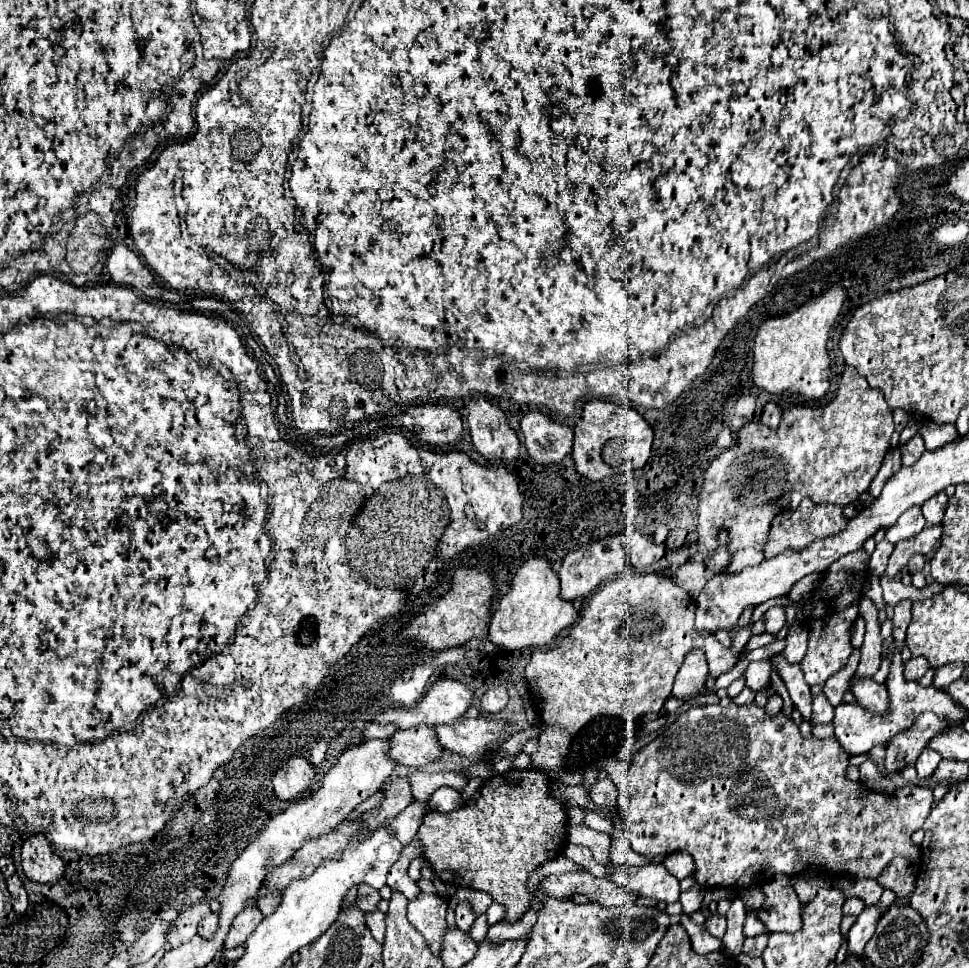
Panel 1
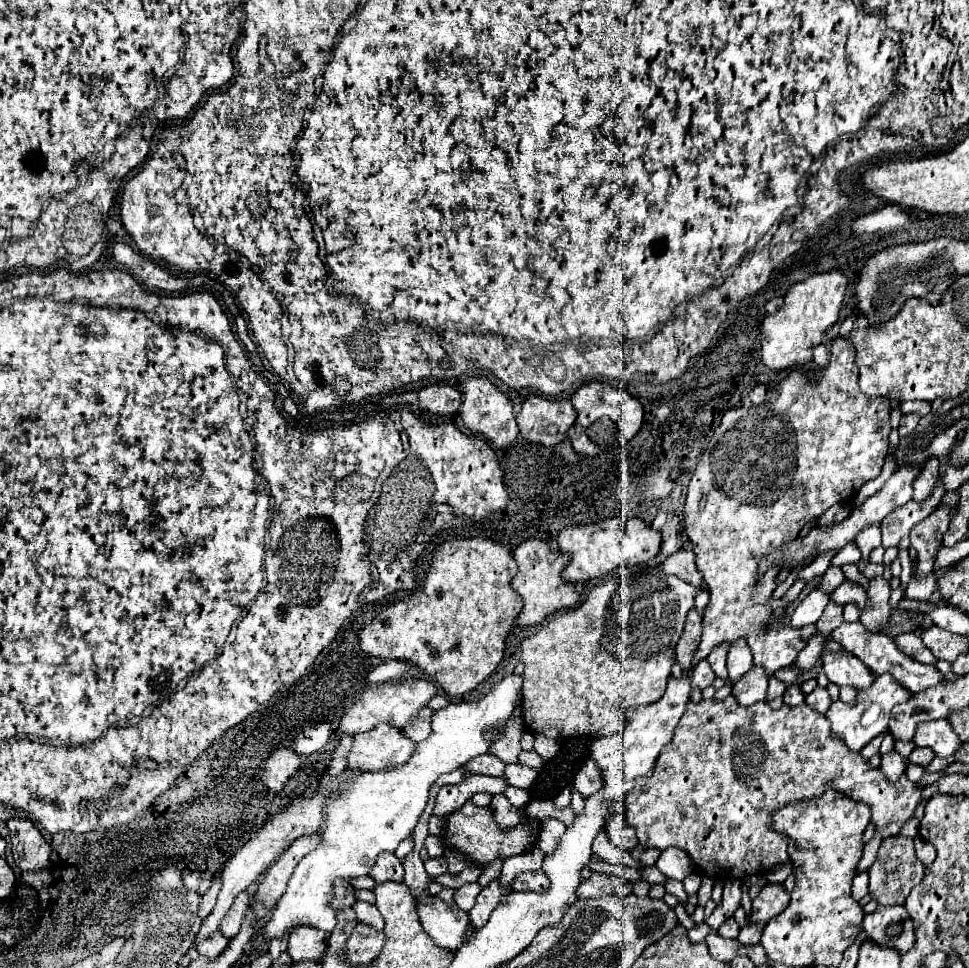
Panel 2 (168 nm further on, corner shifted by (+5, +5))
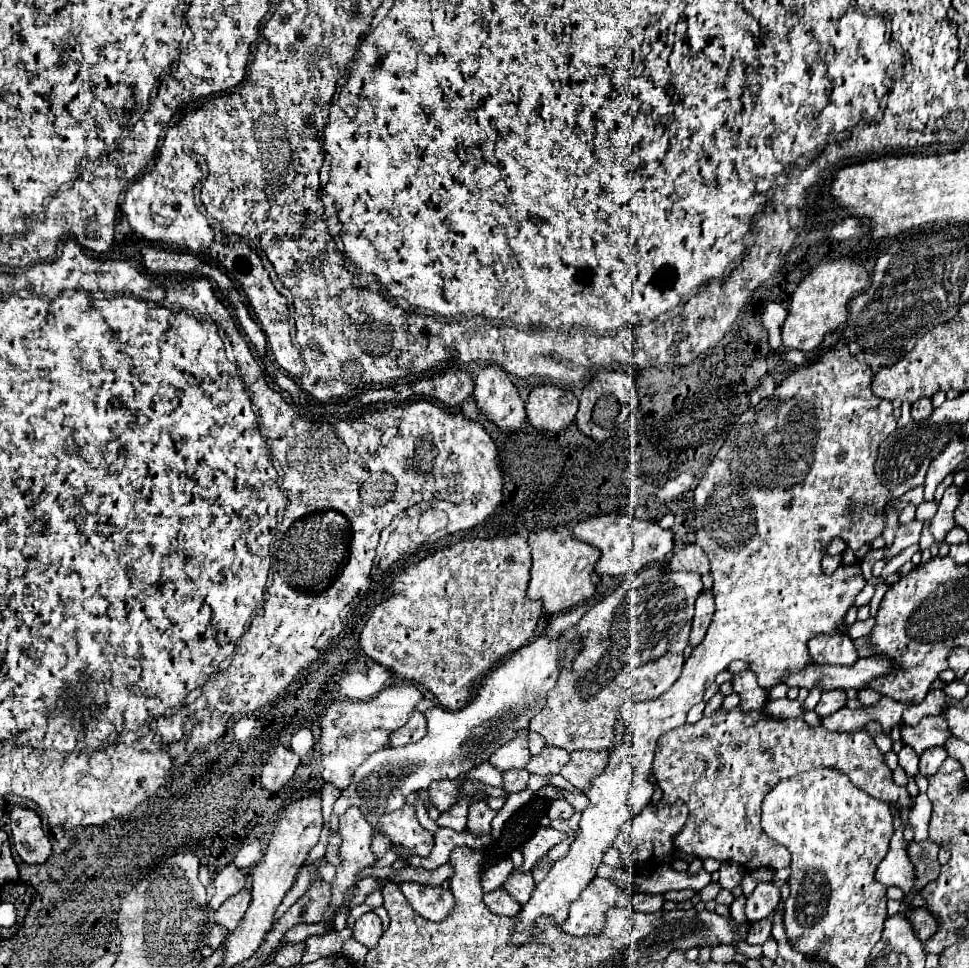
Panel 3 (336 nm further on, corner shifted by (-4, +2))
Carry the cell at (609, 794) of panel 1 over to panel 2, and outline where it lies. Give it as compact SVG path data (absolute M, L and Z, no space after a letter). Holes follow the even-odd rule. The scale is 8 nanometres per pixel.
M587 760L581 770L577 772L575 780L573 780L573 788L583 796L593 796L595 792L599 792L599 788L603 788L603 772L599 772L599 766L593 760Z

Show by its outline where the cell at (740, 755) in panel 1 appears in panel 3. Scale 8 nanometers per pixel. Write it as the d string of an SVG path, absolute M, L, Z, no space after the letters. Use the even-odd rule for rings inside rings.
M738 707L732 711L718 709L714 715L702 717L694 725L682 725L672 729L668 735L664 735L664 739L660 739L660 747L656 747L656 759L652 763L652 771L664 793L662 799L668 803L682 799L690 809L684 831L674 839L676 849L688 855L696 855L700 859L712 857L718 861L736 861L748 871L756 867L770 867L770 869L790 867L788 849L770 839L760 827L760 805L764 795L772 787L776 787L776 783L816 767L838 767L850 777L850 781L858 789L870 793L876 799L884 799L892 805L900 803L908 807L912 801L906 787L898 787L892 781L892 771L884 765L882 753L868 733L864 731L832 733L826 731L822 725L816 729L810 727L804 721L804 717L772 719L764 711L742 713Z

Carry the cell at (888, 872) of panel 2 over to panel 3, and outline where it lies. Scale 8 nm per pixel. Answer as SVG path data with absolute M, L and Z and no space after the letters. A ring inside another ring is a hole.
M924 841L924 843L912 843L908 847L908 855L916 867L916 887L922 889L926 883L934 881L940 873L938 863L938 843Z

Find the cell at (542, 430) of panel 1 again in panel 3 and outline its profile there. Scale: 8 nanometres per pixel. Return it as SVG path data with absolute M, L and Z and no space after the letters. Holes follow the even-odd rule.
M538 385L530 391L526 401L526 413L536 429L562 431L566 429L578 411L578 399L570 389L556 385Z

